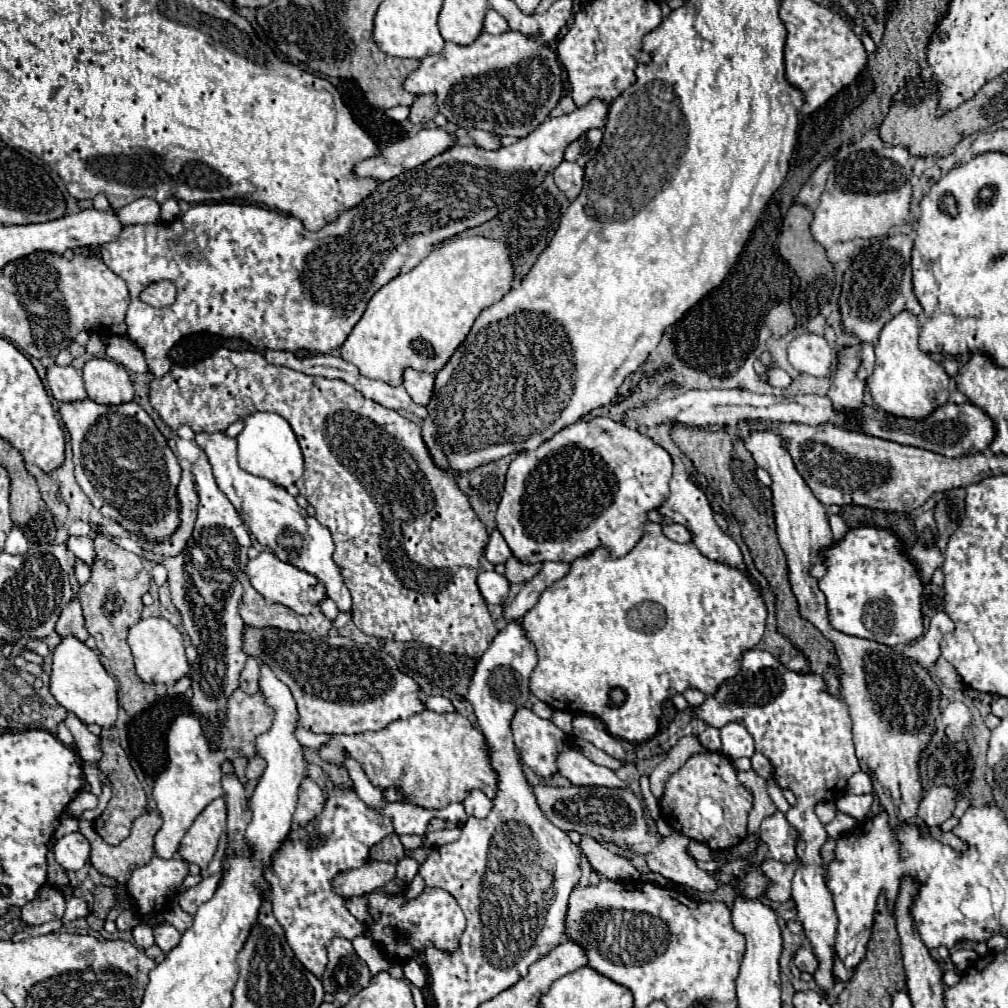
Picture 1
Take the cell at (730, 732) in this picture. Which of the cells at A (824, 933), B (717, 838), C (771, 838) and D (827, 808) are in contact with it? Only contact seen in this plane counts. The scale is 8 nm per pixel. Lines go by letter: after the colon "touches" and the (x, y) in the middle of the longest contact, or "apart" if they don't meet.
A: touches (745, 729)
B: touches (725, 755)
C: apart
D: apart

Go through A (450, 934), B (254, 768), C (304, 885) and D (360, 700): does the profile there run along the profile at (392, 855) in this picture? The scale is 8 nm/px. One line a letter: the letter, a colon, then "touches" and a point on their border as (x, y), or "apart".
A: apart
B: apart
C: touches (377, 843)
D: apart

